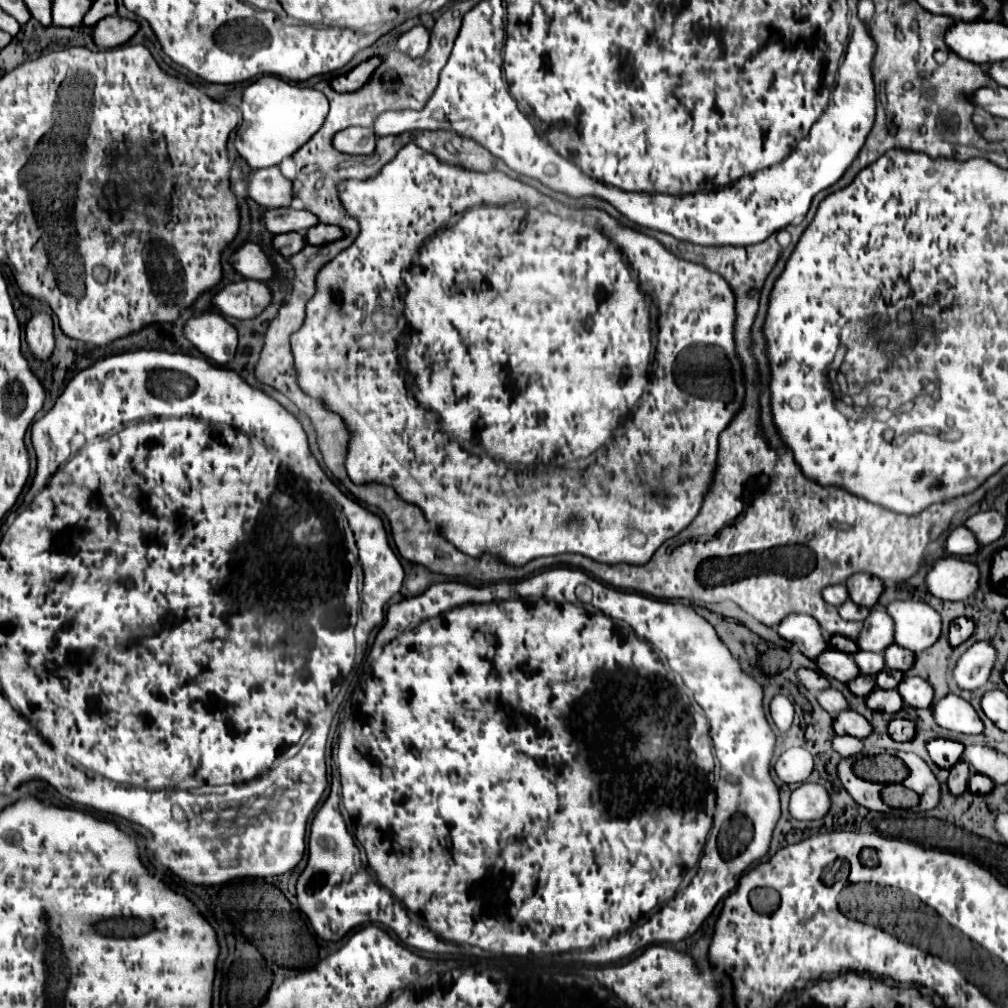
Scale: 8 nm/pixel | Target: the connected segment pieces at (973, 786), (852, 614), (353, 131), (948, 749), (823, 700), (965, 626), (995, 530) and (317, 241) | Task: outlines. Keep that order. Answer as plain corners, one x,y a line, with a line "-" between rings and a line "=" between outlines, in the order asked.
974,773
968,781
968,791
970,793
990,793
992,787
994,787
994,783
988,777
980,775
980,773
=
848,599
846,603
842,603
842,605
838,607
838,613
840,613
842,619
848,619
848,621
864,621
870,611
864,609
864,607
858,607
856,603
852,603
852,601
=
348,127
344,131
338,131
332,139
334,149
346,155
370,155
374,151
374,143
376,135
372,129
364,127
=
930,739
926,743
926,751
938,767
950,769
952,765
956,765
960,761
964,745
958,741
952,741
952,739
=
824,689
824,691
820,691
816,695
816,699
818,699
820,707
826,709
830,715
838,715
840,711
848,709
848,703
846,703
844,695
840,691
836,691
836,689
=
958,617
958,619
950,625
950,633
948,633
950,645
952,645
952,647
958,647
960,643
964,643
964,641
972,635
972,631
974,631
974,623
972,623
970,619
966,619
966,617
=
980,511
972,515
966,523
966,529
970,529
978,541
978,545
988,545
996,541
1004,533
1004,517
998,511
=
314,225
312,229
306,231
304,239
306,239
306,245
324,245
324,243
330,243
330,241
336,241
338,237
342,237
342,229
340,227
332,227
332,225

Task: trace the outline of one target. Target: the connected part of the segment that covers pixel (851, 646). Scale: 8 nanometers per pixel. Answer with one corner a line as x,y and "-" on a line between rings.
834,635
828,643
830,643
832,649
838,649
842,653
856,653
858,651
858,645
852,639
844,637
844,635

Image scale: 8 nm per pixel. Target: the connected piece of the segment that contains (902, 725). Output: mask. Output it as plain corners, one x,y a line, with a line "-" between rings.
892,719
888,725
888,733
894,741
910,741
914,737
914,723
906,719

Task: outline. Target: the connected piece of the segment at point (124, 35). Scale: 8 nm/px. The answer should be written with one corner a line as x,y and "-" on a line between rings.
112,15
98,21
98,25
92,29
92,37
98,47
112,49
112,47
124,45
136,31
138,31
136,21

